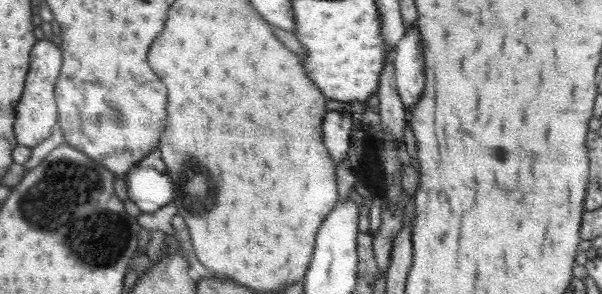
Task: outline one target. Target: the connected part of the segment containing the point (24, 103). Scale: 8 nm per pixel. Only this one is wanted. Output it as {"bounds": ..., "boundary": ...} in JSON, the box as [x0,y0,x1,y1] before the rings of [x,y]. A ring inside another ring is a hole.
{"bounds":[17,41,61,148],"boundary":[[[37,41],[31,51],[29,73],[25,79],[25,99],[21,99],[21,107],[17,107],[17,143],[34,148],[45,141],[55,130],[58,123],[58,109],[54,89],[61,69],[61,51],[51,41]]]}

